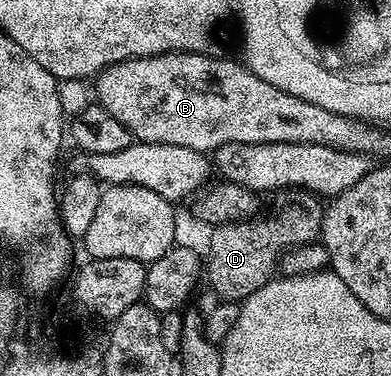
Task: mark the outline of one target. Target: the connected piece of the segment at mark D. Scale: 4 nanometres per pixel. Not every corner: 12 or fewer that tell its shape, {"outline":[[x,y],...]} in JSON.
{"outline":[[312,192],[276,193],[269,216],[218,224],[203,276],[243,302],[325,217]]}

